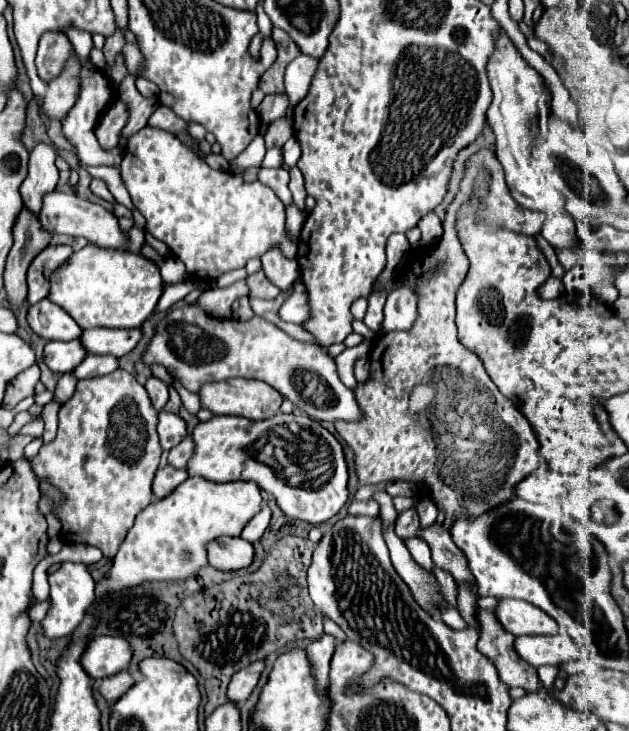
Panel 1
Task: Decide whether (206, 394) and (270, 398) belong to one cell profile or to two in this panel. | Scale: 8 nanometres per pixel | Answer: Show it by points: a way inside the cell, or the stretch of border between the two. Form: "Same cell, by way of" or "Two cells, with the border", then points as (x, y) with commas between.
Same cell, by way of (238, 400)

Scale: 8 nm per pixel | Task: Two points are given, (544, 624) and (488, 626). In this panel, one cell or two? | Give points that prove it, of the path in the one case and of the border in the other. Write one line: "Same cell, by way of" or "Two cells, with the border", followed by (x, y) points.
Two cells, with the border (496, 610), (498, 621), (501, 622), (503, 628), (507, 632), (514, 634), (516, 637)

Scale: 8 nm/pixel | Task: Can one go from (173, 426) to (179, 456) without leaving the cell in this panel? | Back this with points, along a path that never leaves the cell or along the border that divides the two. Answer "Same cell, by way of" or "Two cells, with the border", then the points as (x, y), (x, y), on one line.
Two cells, with the border (170, 451), (171, 448), (174, 448), (175, 446), (177, 446), (177, 444), (180, 444), (188, 435)

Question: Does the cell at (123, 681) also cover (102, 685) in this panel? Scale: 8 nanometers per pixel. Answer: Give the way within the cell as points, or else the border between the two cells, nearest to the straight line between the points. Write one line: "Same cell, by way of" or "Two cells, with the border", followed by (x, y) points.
Same cell, by way of (112, 685)

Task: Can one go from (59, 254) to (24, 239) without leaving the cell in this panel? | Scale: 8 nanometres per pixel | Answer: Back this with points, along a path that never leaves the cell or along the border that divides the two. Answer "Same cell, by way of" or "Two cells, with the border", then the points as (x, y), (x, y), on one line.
Two cells, with the border (26, 300), (28, 294), (26, 275), (29, 266), (31, 265), (31, 262), (33, 262), (33, 260), (49, 245)

